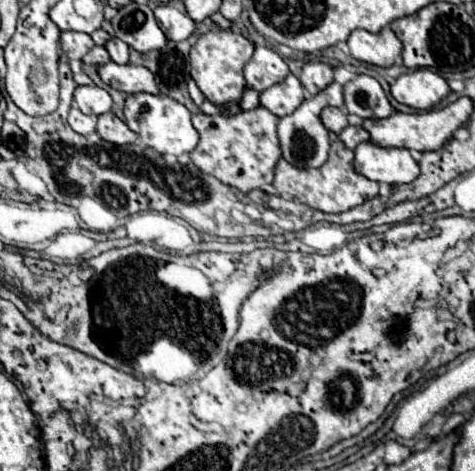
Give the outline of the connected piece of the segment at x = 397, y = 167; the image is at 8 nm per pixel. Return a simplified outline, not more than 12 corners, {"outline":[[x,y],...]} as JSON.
{"outline":[[370,141],[354,169],[370,181],[404,185],[418,177],[408,149]]}

